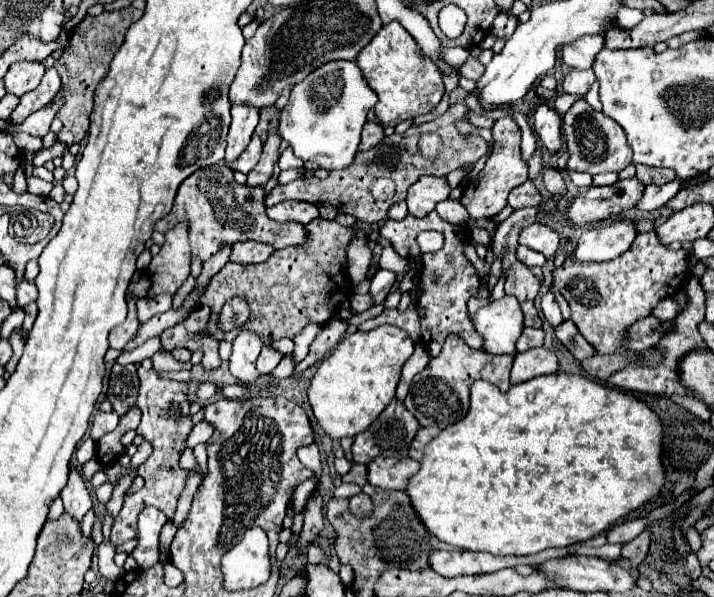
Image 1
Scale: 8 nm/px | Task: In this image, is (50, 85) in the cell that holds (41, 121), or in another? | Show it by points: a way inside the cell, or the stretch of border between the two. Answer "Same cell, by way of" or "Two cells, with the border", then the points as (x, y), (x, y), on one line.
Two cells, with the border (11, 125), (20, 125), (29, 115), (46, 108), (46, 106), (50, 106), (57, 99)

